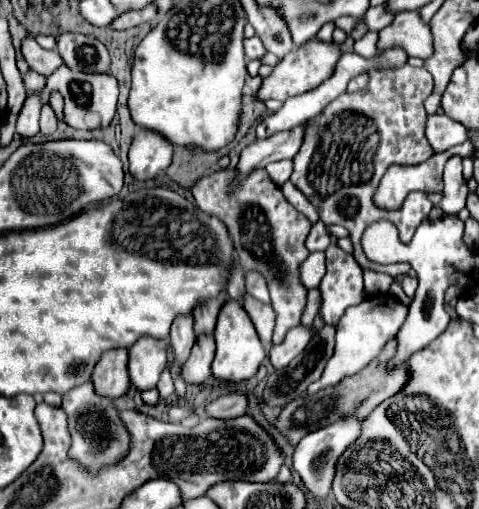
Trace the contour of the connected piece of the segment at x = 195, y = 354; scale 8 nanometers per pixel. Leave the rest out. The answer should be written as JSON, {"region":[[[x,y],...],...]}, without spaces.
{"region":[[[199,336],[183,368],[185,384],[205,384],[211,376],[211,362],[215,356],[215,344],[211,336]]]}

